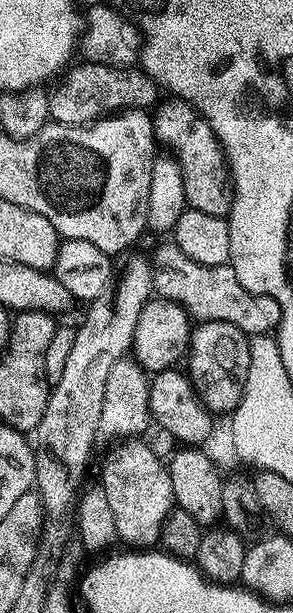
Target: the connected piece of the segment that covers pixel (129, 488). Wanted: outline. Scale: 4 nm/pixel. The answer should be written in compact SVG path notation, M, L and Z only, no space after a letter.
M125 438L114 443L117 445L106 454L99 477L101 488L107 490L118 541L133 550L149 550L160 541L161 524L175 507L166 461L160 460L152 446L143 441Z

